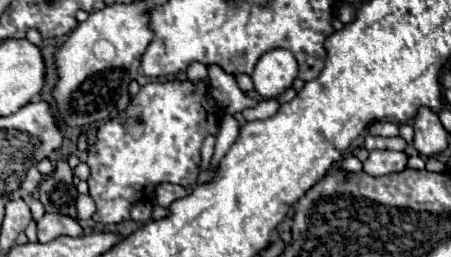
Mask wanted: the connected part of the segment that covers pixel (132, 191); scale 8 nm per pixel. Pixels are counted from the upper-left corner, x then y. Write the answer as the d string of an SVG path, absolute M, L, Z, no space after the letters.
M209 79L201 81L157 81L147 83L139 89L135 97L131 97L127 109L119 113L117 119L103 123L97 129L97 139L89 145L87 165L91 169L89 195L93 197L97 211L93 219L97 223L121 223L129 219L129 209L137 201L149 201L153 189L161 183L177 183L183 187L193 187L201 173L201 145L207 135L219 133L219 123L223 117L223 109L217 105L213 97L207 93Z

